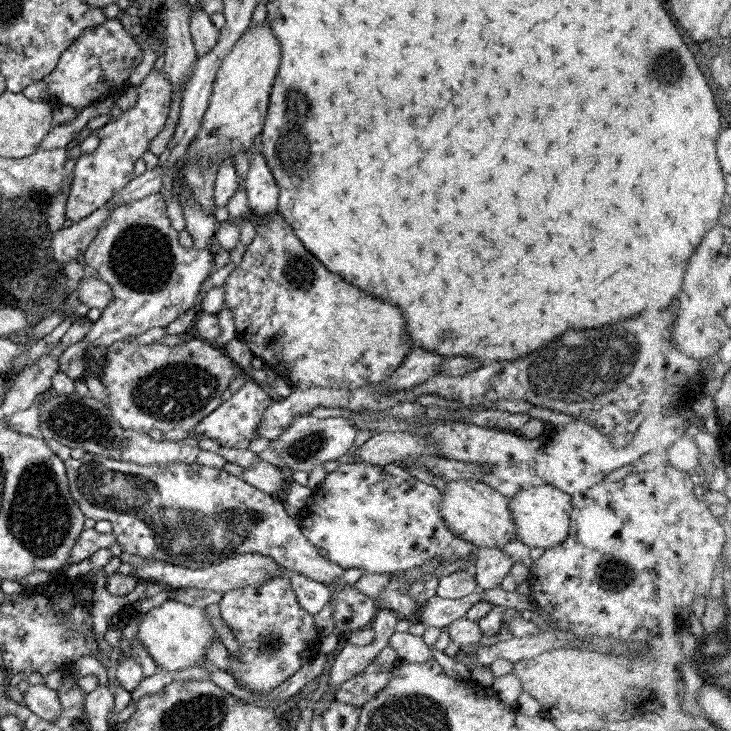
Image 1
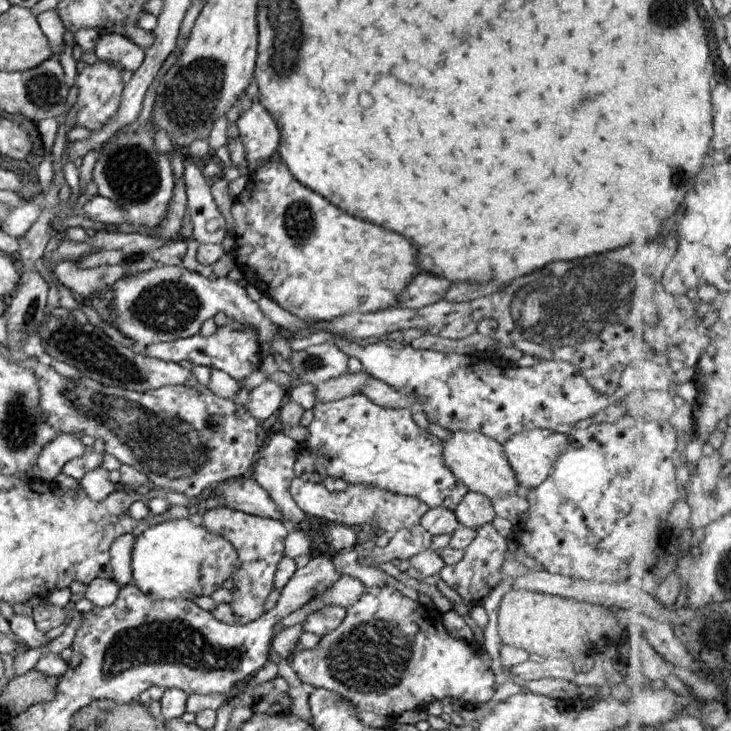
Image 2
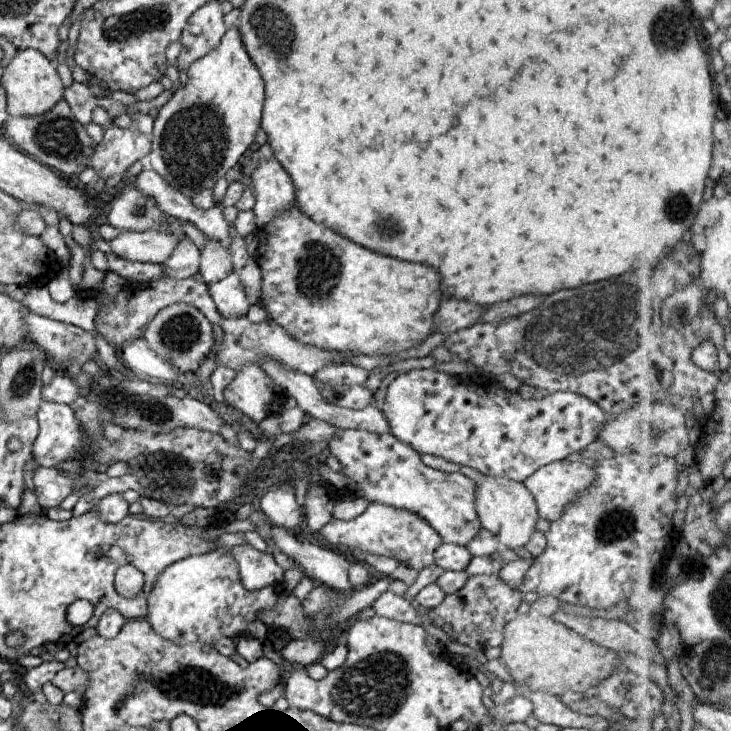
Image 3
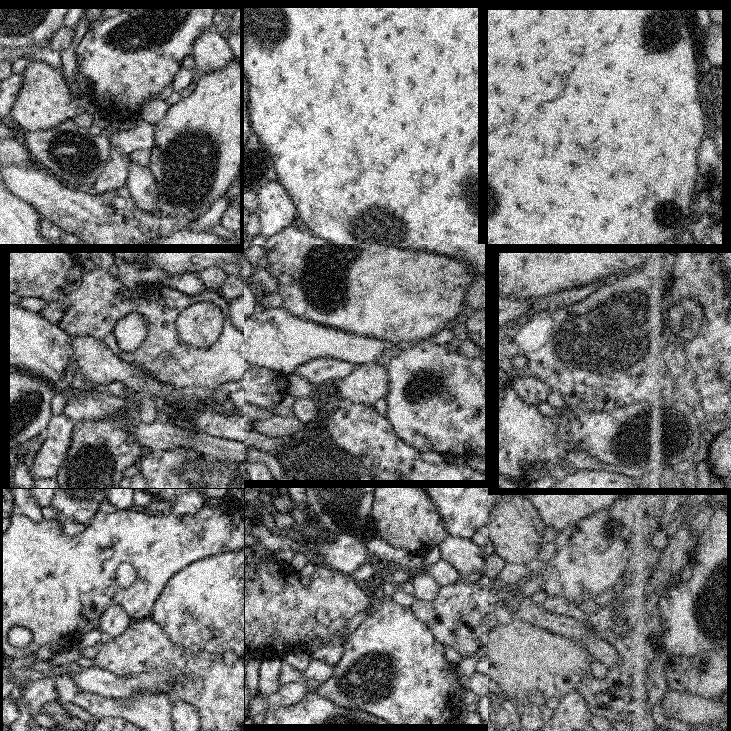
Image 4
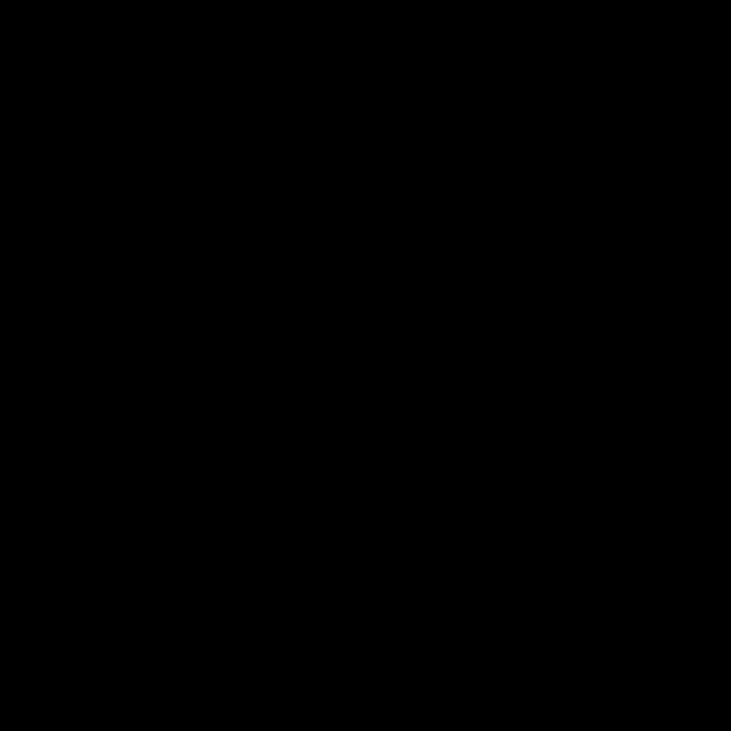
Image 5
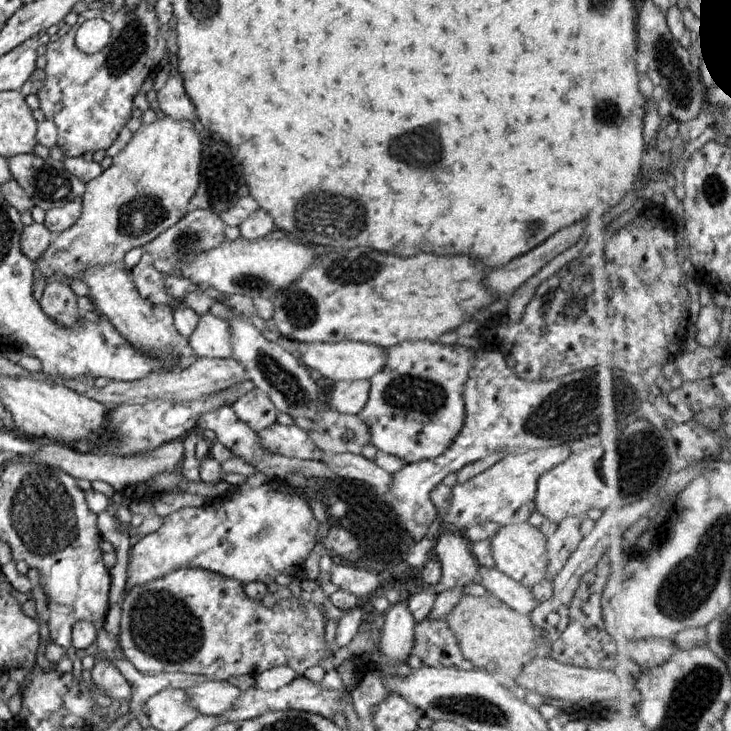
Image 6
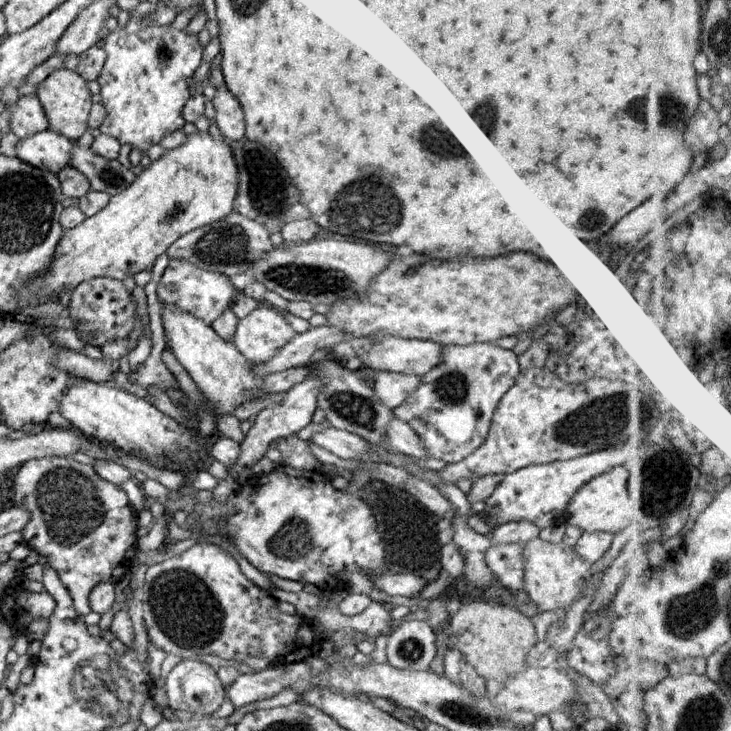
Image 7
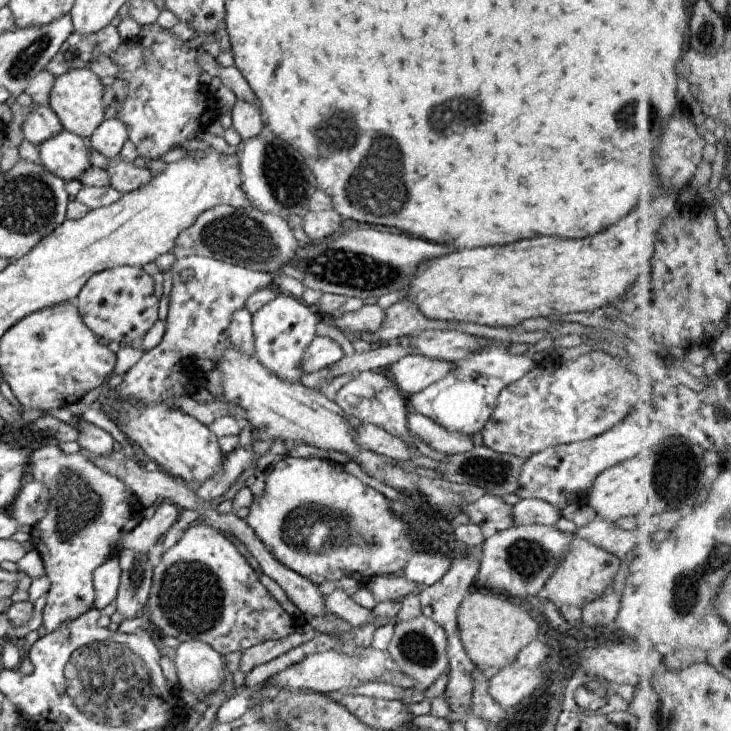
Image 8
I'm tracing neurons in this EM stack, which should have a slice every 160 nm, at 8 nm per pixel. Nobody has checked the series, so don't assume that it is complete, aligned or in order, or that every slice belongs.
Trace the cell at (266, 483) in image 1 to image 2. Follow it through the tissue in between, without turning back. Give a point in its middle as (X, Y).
(267, 399)

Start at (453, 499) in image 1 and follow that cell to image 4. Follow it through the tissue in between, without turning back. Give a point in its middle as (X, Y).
(515, 526)

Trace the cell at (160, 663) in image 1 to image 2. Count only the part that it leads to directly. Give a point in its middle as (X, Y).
(177, 559)

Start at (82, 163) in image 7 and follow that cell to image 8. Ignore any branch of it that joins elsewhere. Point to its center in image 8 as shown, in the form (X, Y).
(126, 178)

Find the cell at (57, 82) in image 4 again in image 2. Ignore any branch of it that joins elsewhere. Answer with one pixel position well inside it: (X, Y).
(15, 43)

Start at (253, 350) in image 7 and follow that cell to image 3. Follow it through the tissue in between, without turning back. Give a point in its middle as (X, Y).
(230, 295)

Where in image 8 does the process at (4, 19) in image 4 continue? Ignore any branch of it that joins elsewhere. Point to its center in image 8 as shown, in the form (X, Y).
(38, 0)

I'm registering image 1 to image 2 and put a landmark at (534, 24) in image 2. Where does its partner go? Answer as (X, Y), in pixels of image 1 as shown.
(535, 83)

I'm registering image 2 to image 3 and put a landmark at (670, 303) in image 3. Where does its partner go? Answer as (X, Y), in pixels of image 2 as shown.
(665, 271)

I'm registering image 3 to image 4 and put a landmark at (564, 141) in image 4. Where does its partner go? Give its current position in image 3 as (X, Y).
(573, 131)

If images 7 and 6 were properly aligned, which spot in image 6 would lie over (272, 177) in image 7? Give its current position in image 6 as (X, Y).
(233, 177)

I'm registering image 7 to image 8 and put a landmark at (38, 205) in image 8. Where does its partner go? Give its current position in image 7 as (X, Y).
(30, 213)

